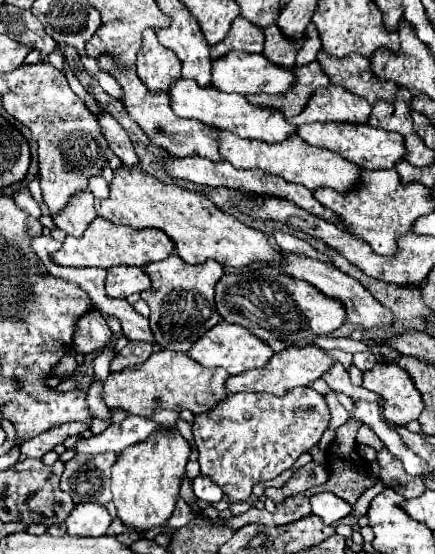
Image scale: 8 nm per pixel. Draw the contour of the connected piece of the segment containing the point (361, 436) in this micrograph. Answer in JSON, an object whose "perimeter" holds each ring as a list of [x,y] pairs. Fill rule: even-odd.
{"perimeter":[[[362,425],[362,427],[358,429],[358,441],[360,441],[360,443],[364,443],[364,445],[374,447],[376,451],[378,451],[380,447],[384,447],[384,443],[378,439],[378,435],[372,431],[372,427],[370,427],[370,425]]]}

